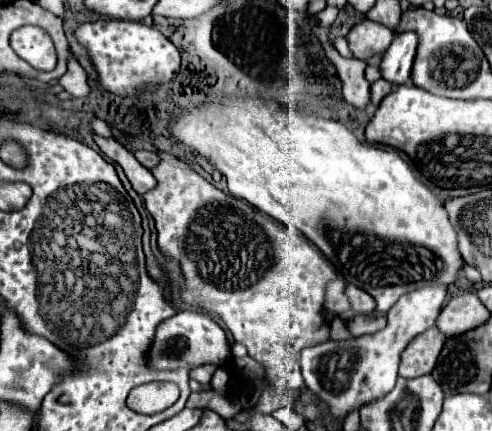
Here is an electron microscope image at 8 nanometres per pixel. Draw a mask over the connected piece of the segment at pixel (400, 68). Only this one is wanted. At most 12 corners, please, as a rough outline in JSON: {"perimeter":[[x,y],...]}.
{"perimeter":[[398,33],[384,51],[382,77],[410,79],[418,35]]}

